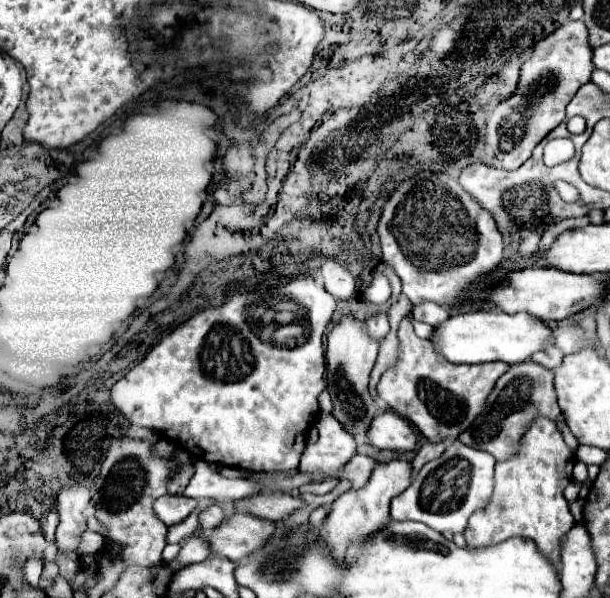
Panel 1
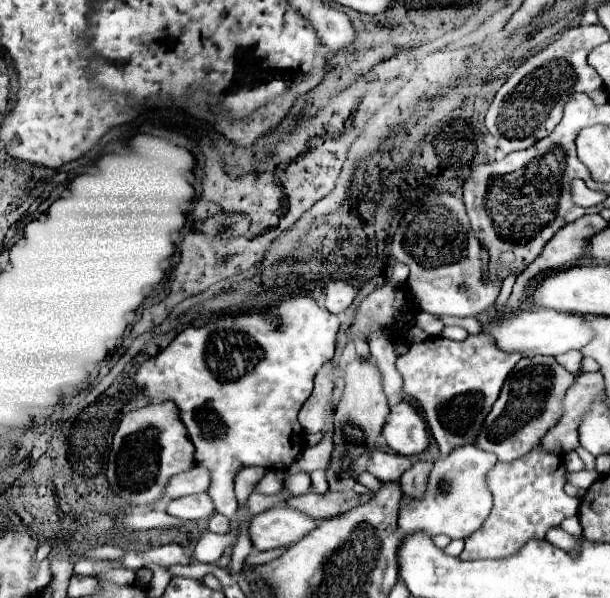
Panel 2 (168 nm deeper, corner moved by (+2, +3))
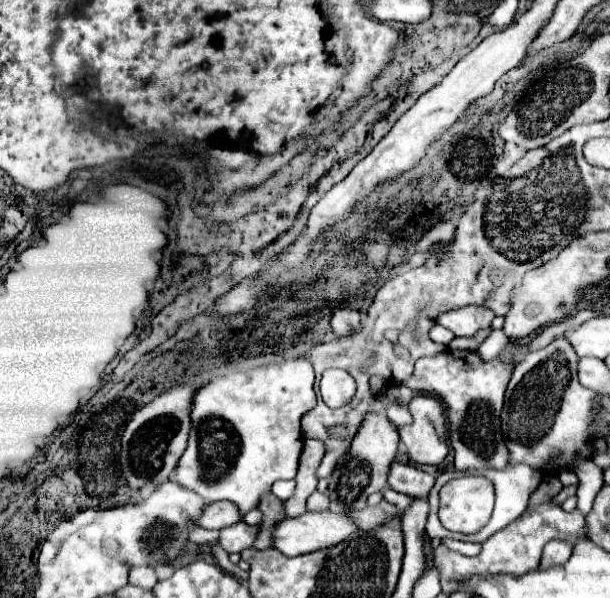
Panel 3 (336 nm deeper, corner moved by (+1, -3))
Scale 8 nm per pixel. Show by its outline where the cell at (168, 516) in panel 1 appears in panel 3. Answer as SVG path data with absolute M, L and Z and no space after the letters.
M219 501L219 503L207 505L205 513L201 515L203 529L225 529L239 521L243 521L243 515L239 513L237 505L231 501Z

